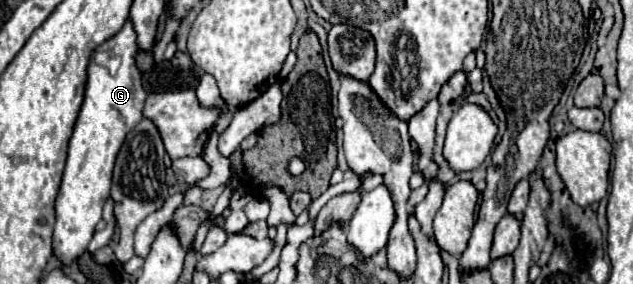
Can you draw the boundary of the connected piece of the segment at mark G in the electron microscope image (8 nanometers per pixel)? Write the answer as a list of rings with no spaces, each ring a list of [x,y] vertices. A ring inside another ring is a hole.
[[[126,19],[124,27],[114,37],[104,41],[100,47],[102,49],[112,47],[120,57],[110,57],[108,52],[97,49],[89,61],[84,103],[80,107],[74,133],[70,137],[68,161],[60,193],[56,197],[56,225],[52,245],[54,253],[64,263],[78,259],[92,239],[94,227],[102,219],[102,207],[110,195],[110,179],[116,155],[128,131],[142,119],[142,105],[146,99],[146,91],[142,87],[142,75],[136,67],[138,43],[132,21]]]

